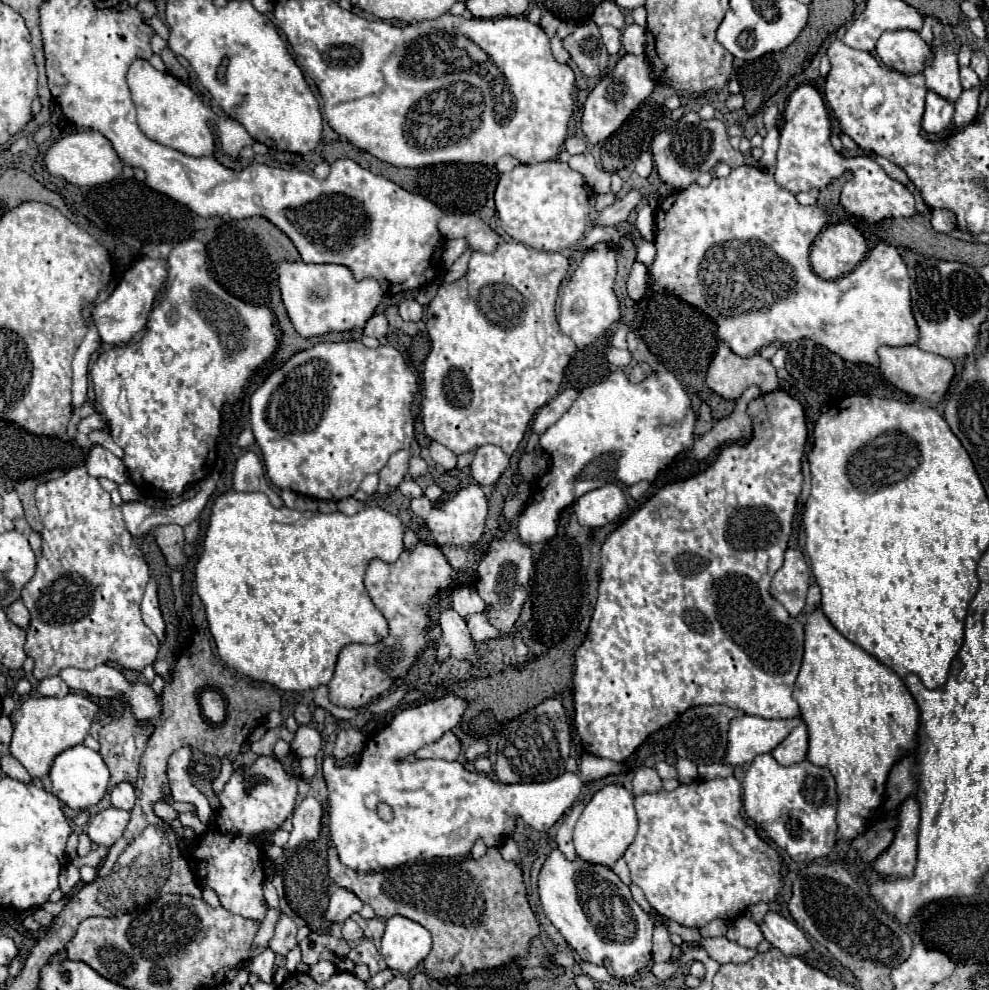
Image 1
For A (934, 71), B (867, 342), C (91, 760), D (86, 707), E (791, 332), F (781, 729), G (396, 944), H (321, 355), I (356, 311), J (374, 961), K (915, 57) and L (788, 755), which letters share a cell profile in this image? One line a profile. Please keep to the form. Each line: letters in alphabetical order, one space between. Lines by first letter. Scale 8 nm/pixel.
A
B E
C
D
F
G
H
I
J
K
L

